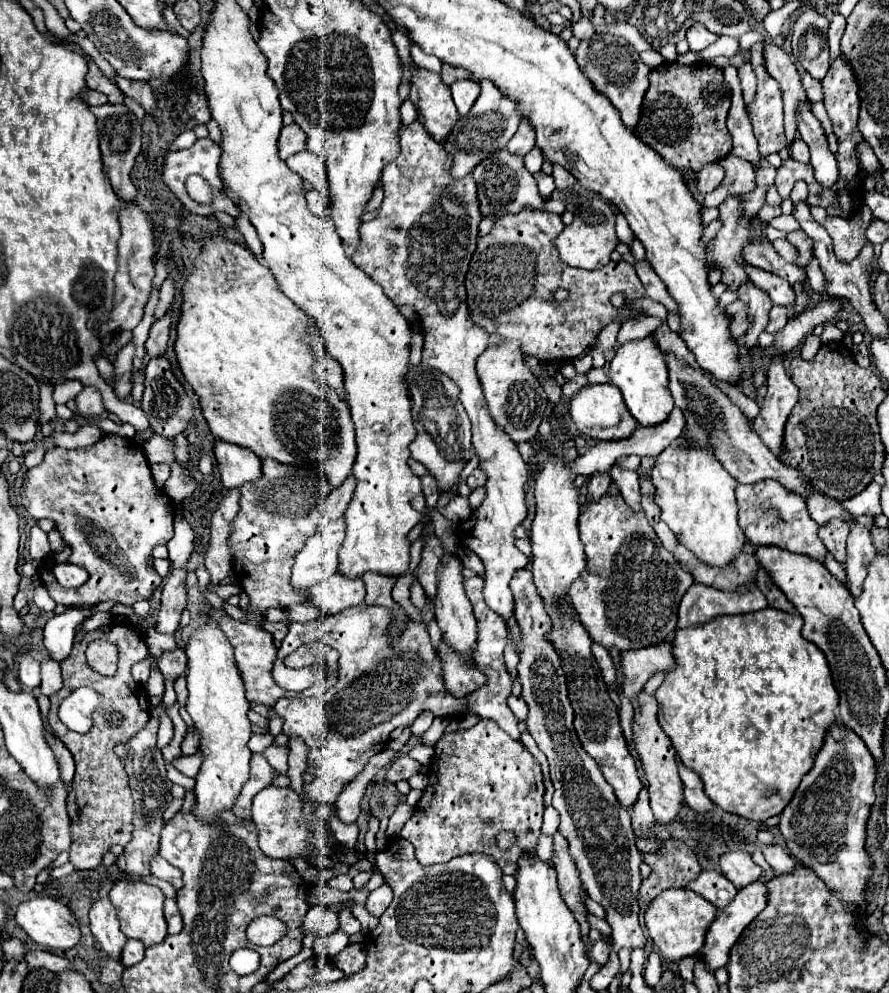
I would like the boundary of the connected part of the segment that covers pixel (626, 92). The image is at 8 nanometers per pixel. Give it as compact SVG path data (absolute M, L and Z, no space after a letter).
M595 34L589 40L583 40L579 48L575 50L577 66L585 72L585 76L591 80L595 90L599 90L603 96L609 98L609 102L619 110L623 124L629 130L637 128L643 96L649 88L649 72L651 68L641 62L639 54L629 46L627 40L611 34Z

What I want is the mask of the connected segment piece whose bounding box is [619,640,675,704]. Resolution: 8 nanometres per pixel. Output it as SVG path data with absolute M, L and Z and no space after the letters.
M665 640L659 646L647 646L641 650L625 650L621 656L621 672L623 672L623 694L635 704L635 690L641 690L643 684L657 670L671 670L675 666L671 654L671 642Z

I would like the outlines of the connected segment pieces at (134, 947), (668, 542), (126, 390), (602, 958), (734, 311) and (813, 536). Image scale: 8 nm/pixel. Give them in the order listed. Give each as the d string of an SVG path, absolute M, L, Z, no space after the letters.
M127 940L125 948L123 948L123 954L121 954L121 962L123 962L125 968L133 966L133 964L137 964L137 962L143 960L143 954L145 954L143 942L139 942L139 940Z
M643 496L643 512L645 512L645 516L647 516L647 520L649 520L649 524L655 528L655 532L659 534L659 538L661 538L661 542L663 542L663 546L675 556L675 560L695 578L695 582L699 582L699 584L707 584L707 586L715 586L715 588L721 588L721 590L737 590L737 586L743 586L743 584L747 584L747 582L751 582L751 580L755 580L755 574L757 574L757 560L755 560L755 556L751 554L751 552L739 552L739 556L735 556L727 566L723 566L723 568L717 568L717 566L707 566L705 562L701 562L699 558L695 558L683 544L679 544L679 540L677 540L677 536L669 530L669 526L661 520L661 514L659 514L659 506L649 498L649 496Z
M125 374L125 376L121 376L121 378L117 380L117 396L119 396L121 400L127 400L127 396L131 394L131 388L133 388L131 378L133 378L133 374Z
M599 940L593 944L591 960L595 960L597 964L605 964L609 960L609 954L611 954L611 944L607 944L605 940Z
M735 300L727 306L727 312L731 314L731 334L735 338L741 338L749 330L749 312L747 304L743 300Z
M771 480L759 482L755 486L741 484L735 494L739 502L739 526L755 546L777 546L793 554L805 554L825 564L827 548L817 538L817 524L809 518L803 498L791 494L789 490L783 490L779 482L771 482Z

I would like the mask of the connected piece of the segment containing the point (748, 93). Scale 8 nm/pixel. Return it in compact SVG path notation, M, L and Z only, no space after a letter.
M749 52L745 54L745 60L747 64L743 68L739 68L739 78L741 78L741 86L743 86L743 100L745 100L745 106L749 106L755 98L755 90L757 90L757 80L755 80L755 74L751 70L751 64L749 64Z

